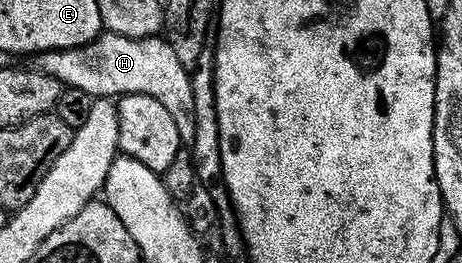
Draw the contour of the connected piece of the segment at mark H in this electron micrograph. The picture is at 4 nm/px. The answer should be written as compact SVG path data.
M102 33L91 44L74 50L50 50L35 58L36 69L59 80L62 87L87 92L93 99L120 99L126 94L151 96L171 112L182 143L195 140L195 99L191 93L190 71L179 64L175 48L164 37L135 40L118 34Z

